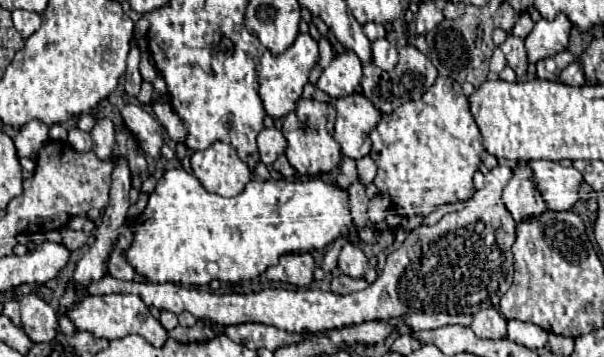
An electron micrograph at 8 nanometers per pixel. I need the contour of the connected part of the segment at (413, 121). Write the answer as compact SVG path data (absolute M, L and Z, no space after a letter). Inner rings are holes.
M440 76L418 102L406 102L400 108L396 108L392 114L382 114L382 120L370 132L370 140L372 140L370 156L378 166L374 184L380 188L382 194L392 198L398 214L426 216L432 212L434 206L468 200L474 194L472 176L478 170L478 164L484 154L482 134L470 114L468 98L462 94L460 84L454 82L452 78Z

